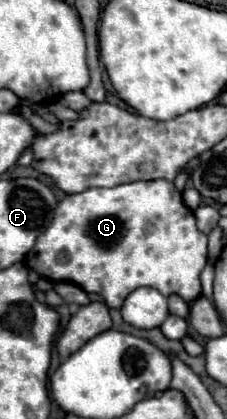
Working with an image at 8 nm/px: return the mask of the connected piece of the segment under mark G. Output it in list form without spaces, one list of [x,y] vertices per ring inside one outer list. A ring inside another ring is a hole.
[[[149,180],[149,182],[133,182],[133,184],[121,184],[115,188],[89,188],[85,192],[79,194],[69,194],[65,196],[57,208],[55,208],[55,218],[51,222],[51,226],[37,238],[33,250],[27,254],[27,264],[29,268],[33,268],[39,276],[51,280],[51,282],[73,282],[77,286],[81,286],[85,292],[95,292],[101,294],[107,302],[109,308],[119,308],[125,300],[125,296],[129,296],[129,292],[133,292],[133,288],[139,286],[151,286],[157,288],[163,296],[169,294],[179,294],[185,302],[193,302],[195,298],[201,296],[201,280],[199,274],[203,270],[207,262],[207,234],[203,234],[197,224],[195,224],[195,216],[193,210],[189,210],[183,200],[181,200],[181,192],[177,192],[177,188],[173,186],[173,182],[169,180]]]

